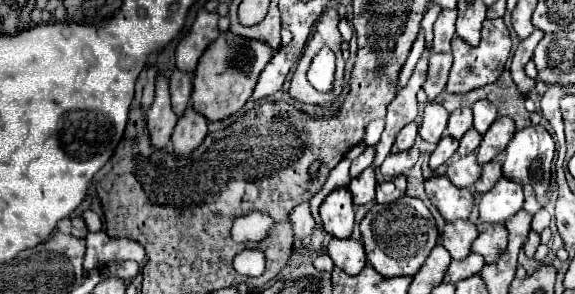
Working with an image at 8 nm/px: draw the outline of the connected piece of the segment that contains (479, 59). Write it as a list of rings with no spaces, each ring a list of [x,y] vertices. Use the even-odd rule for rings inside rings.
[[[494,18],[494,20],[484,20],[482,23],[480,44],[478,46],[466,46],[466,42],[462,42],[462,38],[452,38],[452,54],[454,54],[454,64],[450,70],[450,78],[446,84],[446,92],[450,94],[466,94],[474,88],[486,86],[496,82],[502,72],[504,72],[504,64],[510,56],[510,48],[512,48],[512,40],[510,40],[510,30],[504,24],[504,18]]]

